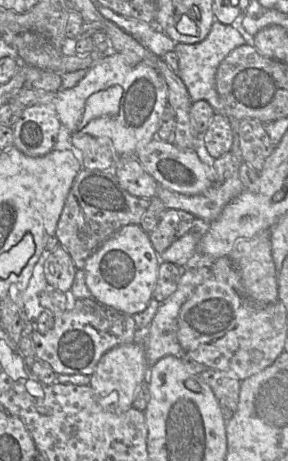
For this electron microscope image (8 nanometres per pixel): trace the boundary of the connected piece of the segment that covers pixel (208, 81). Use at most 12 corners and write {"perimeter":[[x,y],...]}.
{"perimeter":[[215,17],[204,40],[175,43],[177,75],[192,101],[226,117],[215,76],[223,59],[245,44]]}

